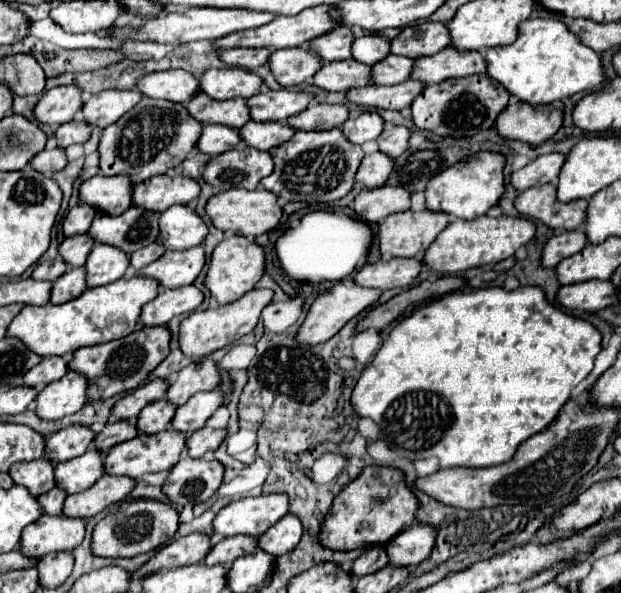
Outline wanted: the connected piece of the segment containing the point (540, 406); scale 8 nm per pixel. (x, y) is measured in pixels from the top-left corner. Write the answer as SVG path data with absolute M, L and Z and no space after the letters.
M486 287L478 291L464 291L464 293L448 293L424 307L418 307L408 317L400 319L396 327L390 331L388 339L382 343L380 351L374 355L374 359L364 367L354 391L352 391L352 407L358 417L372 419L380 433L378 437L400 457L406 457L410 461L416 459L428 459L436 457L440 463L440 469L450 467L492 467L500 465L512 459L518 445L526 441L528 437L540 433L552 419L558 417L562 405L568 401L572 389L592 371L594 359L600 353L600 333L596 327L584 319L574 319L572 315L560 311L558 307L550 305L544 297L544 291L538 287L518 287L514 291L504 291L502 287Z

